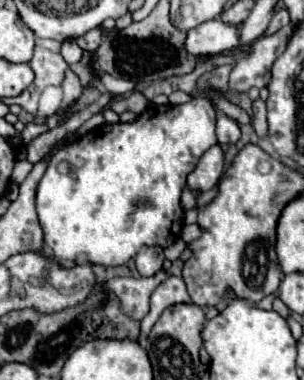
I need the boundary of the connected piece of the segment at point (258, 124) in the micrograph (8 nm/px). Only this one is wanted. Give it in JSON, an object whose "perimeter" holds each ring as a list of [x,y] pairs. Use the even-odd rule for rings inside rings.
{"perimeter":[[[262,99],[252,103],[254,109],[254,117],[252,117],[252,127],[256,131],[258,137],[266,137],[268,135],[268,123],[266,123],[266,105]]]}

